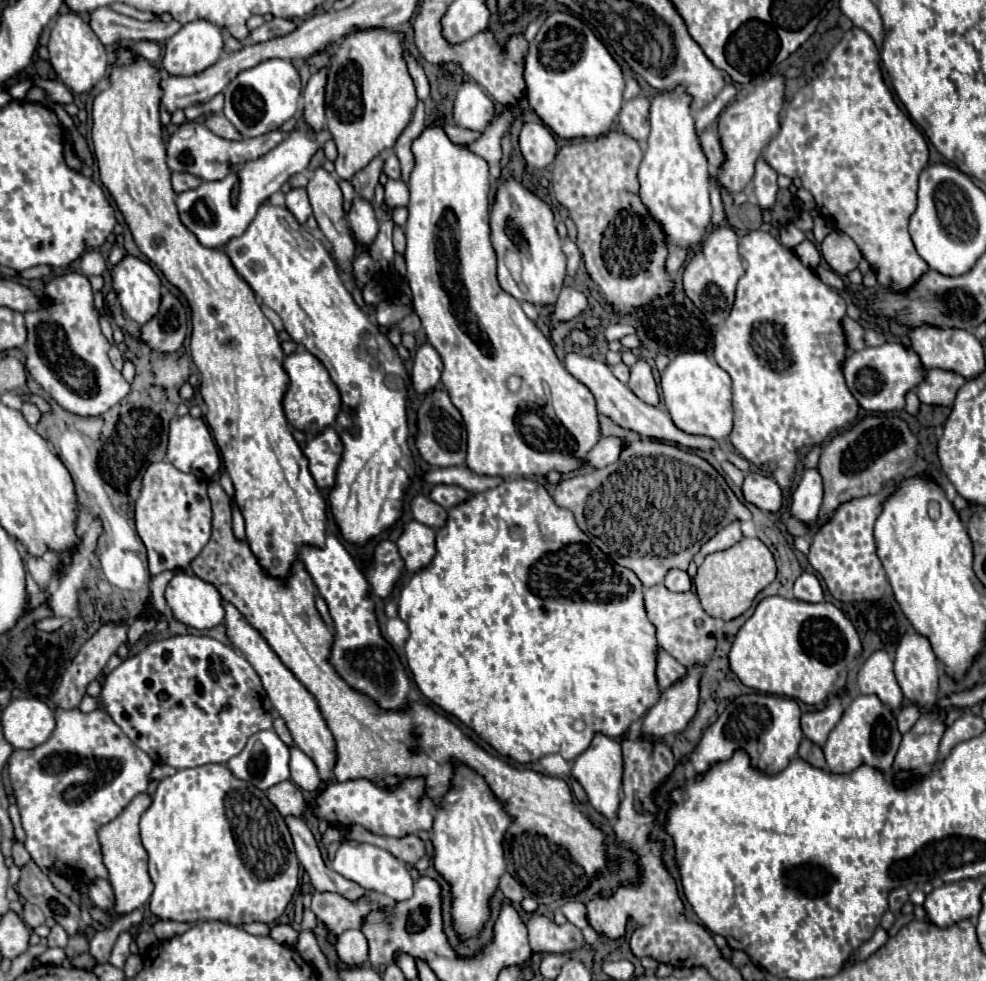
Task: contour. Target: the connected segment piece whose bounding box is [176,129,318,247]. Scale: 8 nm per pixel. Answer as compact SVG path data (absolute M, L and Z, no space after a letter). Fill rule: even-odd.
M302 129L292 131L288 139L284 139L278 147L274 147L264 157L260 157L256 161L248 161L244 167L240 167L234 173L228 173L220 181L202 181L200 187L180 193L176 199L176 205L180 211L182 223L206 247L224 247L232 237L240 237L246 231L246 227L252 223L252 219L256 215L256 209L264 201L268 201L272 193L280 191L280 187L292 175L302 173L308 167L316 149L318 149L318 143L308 133L302 133ZM234 185L238 185L236 205L232 203Z

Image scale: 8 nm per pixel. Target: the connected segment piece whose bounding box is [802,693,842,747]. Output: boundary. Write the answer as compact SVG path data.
M838 693L838 695L830 697L830 701L824 709L802 715L802 731L812 743L822 747L826 743L832 727L840 721L840 717L842 717L842 705L840 705L840 693Z

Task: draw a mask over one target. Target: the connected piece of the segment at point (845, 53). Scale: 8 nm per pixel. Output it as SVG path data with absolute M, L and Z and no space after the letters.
M854 27L850 29L848 33L844 33L844 37L840 39L840 43L830 51L826 63L824 63L824 69L820 71L820 75L816 79L812 79L808 85L804 85L788 103L786 107L786 117L784 117L784 123L778 131L778 135L768 143L768 147L764 149L762 157L768 161L770 167L774 167L780 175L786 175L786 177L798 177L802 181L802 187L806 191L812 193L814 201L816 201L816 207L820 209L820 213L824 215L824 219L828 219L828 225L836 231L842 231L846 233L848 237L854 239L854 243L858 245L858 249L862 251L862 255L868 259L870 267L876 269L876 275L878 275L878 281L882 285L890 285L894 291L906 291L908 287L912 287L920 277L922 273L928 271L928 265L924 263L924 259L916 253L914 245L912 245L912 239L908 235L908 219L910 215L916 211L916 191L918 191L918 175L920 171L924 169L924 165L928 163L928 145L924 141L924 137L920 135L920 131L914 127L914 123L898 109L890 89L886 87L884 79L882 79L882 71L878 67L878 59L880 59L880 53L872 41L872 37L868 33L864 33L862 29Z

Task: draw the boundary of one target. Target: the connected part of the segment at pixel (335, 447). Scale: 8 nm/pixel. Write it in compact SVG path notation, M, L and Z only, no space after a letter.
M332 427L324 429L306 445L304 455L308 457L308 467L316 485L322 489L334 487L336 467L342 457L342 441L338 433Z

